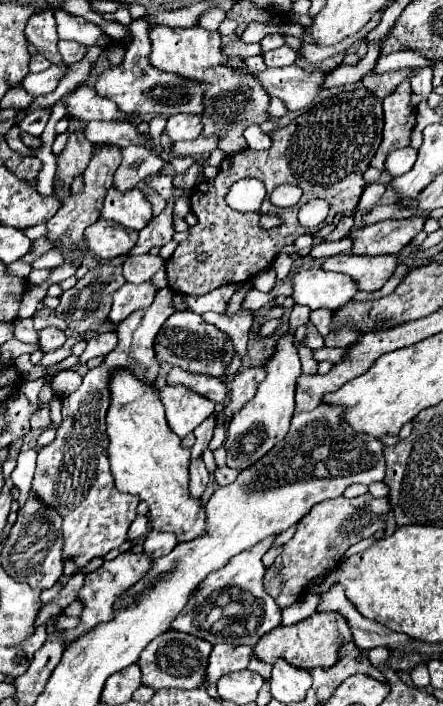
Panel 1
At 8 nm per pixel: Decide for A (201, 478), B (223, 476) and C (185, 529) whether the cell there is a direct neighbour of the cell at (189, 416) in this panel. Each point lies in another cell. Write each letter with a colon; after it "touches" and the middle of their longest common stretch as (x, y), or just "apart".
A: apart
B: apart
C: touches (165, 414)

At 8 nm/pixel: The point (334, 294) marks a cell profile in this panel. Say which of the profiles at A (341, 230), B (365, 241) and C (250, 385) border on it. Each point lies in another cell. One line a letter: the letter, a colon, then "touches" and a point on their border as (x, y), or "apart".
A: apart
B: apart
C: apart

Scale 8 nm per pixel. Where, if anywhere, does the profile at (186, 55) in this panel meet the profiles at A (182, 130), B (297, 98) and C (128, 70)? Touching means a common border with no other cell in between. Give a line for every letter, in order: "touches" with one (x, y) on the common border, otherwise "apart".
A: touches (202, 124)
B: touches (260, 85)
C: touches (176, 73)

